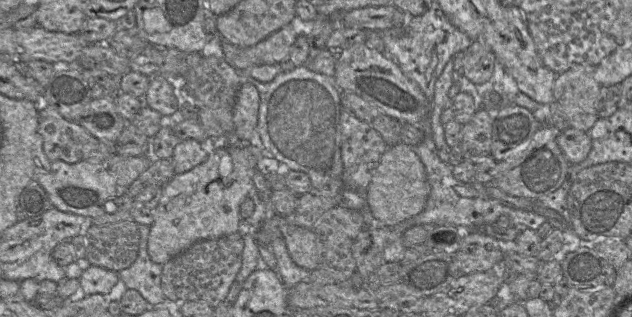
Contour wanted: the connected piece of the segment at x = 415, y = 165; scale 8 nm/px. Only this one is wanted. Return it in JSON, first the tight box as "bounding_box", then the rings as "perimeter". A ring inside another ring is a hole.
{"bounding_box":[367,143,430,226],"perimeter":[[[405,143],[388,146],[368,186],[367,207],[386,226],[394,226],[419,214],[430,192],[425,167],[413,147]]]}

